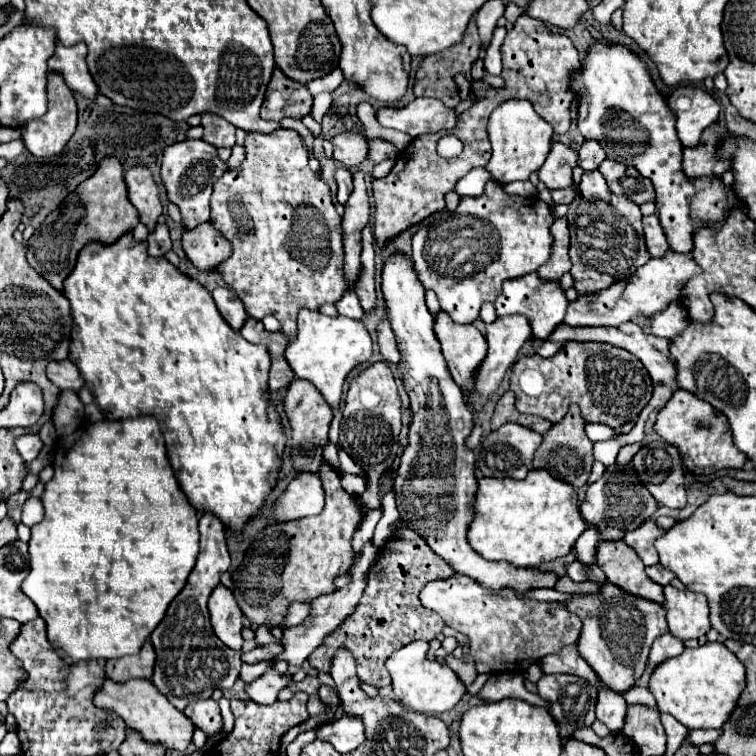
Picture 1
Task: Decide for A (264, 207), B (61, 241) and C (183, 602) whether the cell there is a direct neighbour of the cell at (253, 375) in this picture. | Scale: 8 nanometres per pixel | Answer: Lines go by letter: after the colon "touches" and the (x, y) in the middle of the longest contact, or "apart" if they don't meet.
A: touches (222, 315)
B: touches (83, 247)
C: touches (217, 516)

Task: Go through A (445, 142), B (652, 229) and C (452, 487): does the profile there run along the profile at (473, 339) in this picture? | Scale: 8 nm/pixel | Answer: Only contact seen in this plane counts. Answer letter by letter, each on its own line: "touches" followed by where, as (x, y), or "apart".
A: apart
B: apart
C: touches (444, 357)

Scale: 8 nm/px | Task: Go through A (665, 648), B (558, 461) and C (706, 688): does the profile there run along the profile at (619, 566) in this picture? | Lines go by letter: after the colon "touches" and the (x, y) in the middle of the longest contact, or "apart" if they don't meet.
A: apart
B: apart
C: apart

